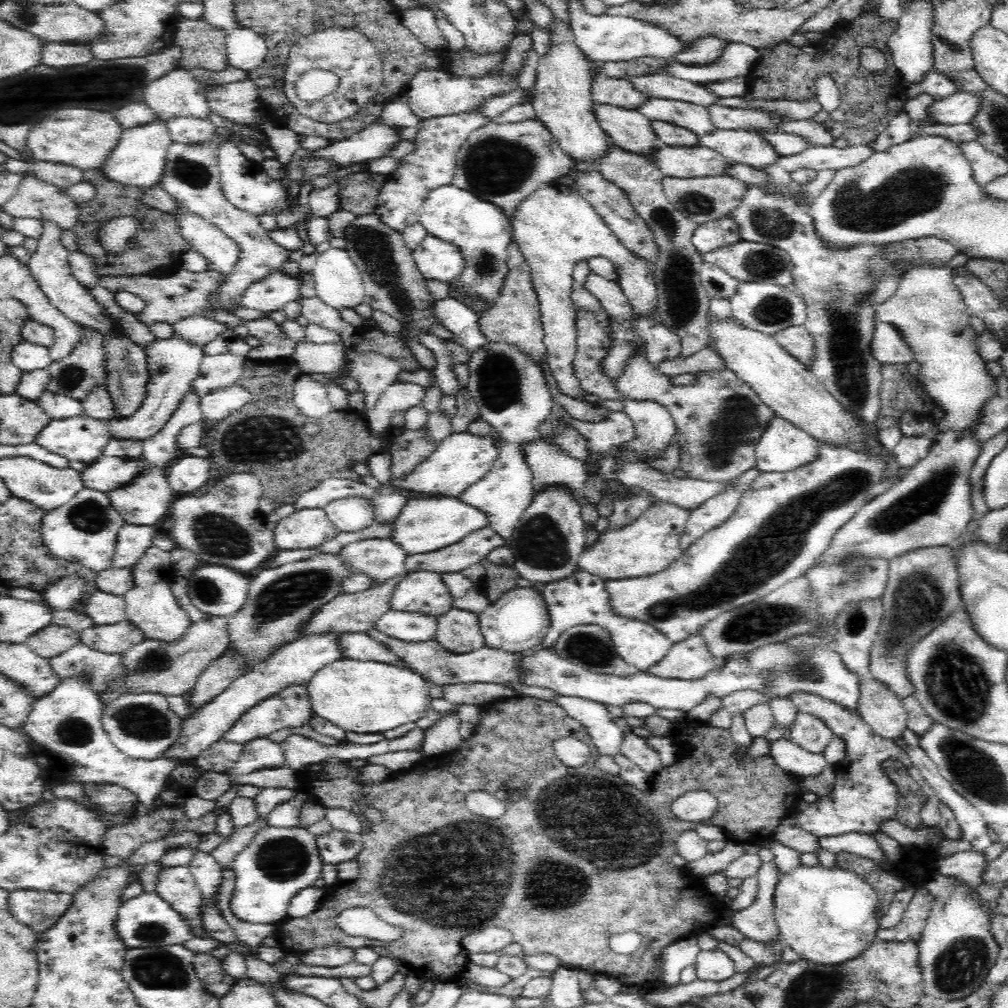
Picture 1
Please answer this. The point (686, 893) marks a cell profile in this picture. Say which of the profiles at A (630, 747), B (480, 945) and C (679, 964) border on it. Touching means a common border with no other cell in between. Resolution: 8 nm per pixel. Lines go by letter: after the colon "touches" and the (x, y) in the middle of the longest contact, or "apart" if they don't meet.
A: touches (657, 770)
B: touches (483, 929)
C: touches (665, 950)

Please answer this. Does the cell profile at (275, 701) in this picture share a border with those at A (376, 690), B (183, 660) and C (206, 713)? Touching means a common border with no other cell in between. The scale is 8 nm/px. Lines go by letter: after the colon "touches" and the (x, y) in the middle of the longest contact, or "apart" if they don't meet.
A: touches (309, 699)
B: apart
C: touches (259, 702)

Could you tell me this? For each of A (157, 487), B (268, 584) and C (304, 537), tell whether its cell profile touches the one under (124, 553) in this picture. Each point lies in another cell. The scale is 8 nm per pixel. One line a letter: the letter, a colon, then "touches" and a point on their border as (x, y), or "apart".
A: touches (141, 524)
B: apart
C: apart

